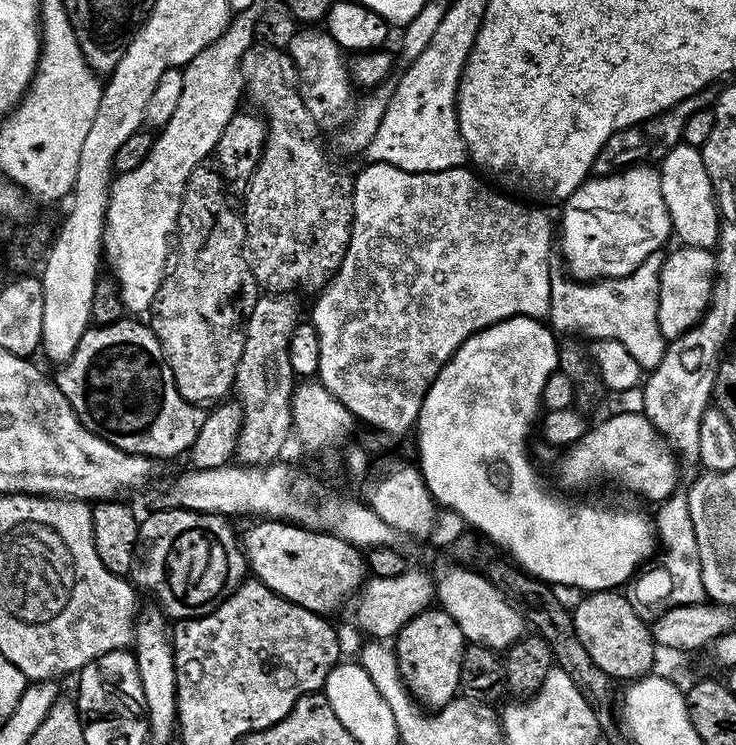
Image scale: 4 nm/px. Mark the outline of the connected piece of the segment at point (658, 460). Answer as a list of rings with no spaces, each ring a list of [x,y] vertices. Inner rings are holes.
[[[640,410],[620,412],[602,421],[597,428],[589,427],[585,435],[563,454],[565,456],[560,460],[560,480],[568,488],[580,488],[599,476],[609,476],[622,487],[655,502],[663,502],[677,491],[678,457]]]

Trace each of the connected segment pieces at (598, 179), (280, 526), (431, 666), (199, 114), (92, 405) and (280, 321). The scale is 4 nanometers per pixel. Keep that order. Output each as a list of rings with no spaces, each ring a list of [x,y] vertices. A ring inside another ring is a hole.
[[[633,166],[625,168],[623,172],[614,172],[610,176],[593,175],[591,178],[584,181],[582,186],[578,186],[578,190],[574,190],[574,194],[568,200],[563,201],[562,209],[564,213],[561,214],[560,220],[558,216],[558,252],[564,255],[563,267],[566,269],[567,275],[585,282],[593,280],[609,279],[613,280],[619,276],[630,274],[642,262],[646,262],[646,258],[650,258],[650,254],[661,251],[667,242],[668,236],[673,235],[672,223],[670,222],[670,214],[666,210],[666,202],[662,198],[662,186],[660,185],[660,173],[652,166]]]
[[[257,519],[242,532],[242,547],[255,579],[274,590],[274,594],[311,612],[328,614],[331,608],[345,603],[344,592],[359,592],[366,579],[366,556],[355,544],[295,522]]]
[[[430,606],[410,618],[410,622],[406,622],[406,626],[402,626],[402,630],[394,637],[394,647],[400,677],[425,709],[439,710],[457,699],[460,692],[460,663],[466,641],[462,630],[458,630],[458,622],[454,622],[454,618],[450,618],[443,608]]]
[[[237,11],[229,20],[224,33],[213,44],[203,48],[189,64],[184,65],[182,94],[178,98],[178,106],[170,122],[166,122],[164,127],[159,129],[150,154],[146,154],[146,162],[142,162],[142,166],[134,166],[134,170],[119,173],[113,179],[108,194],[108,209],[104,215],[102,256],[107,267],[108,264],[112,267],[111,275],[120,288],[120,297],[129,313],[147,313],[156,300],[160,283],[164,281],[166,269],[170,264],[170,249],[174,244],[176,219],[180,213],[180,199],[186,182],[194,166],[205,163],[215,153],[218,138],[222,138],[222,130],[226,130],[226,122],[230,122],[232,115],[241,107],[240,96],[242,100],[245,86],[244,75],[240,72],[240,63],[246,50],[250,50],[257,39],[257,19],[255,11]]]
[[[125,318],[113,324],[87,328],[74,354],[59,365],[60,373],[54,376],[54,382],[62,390],[66,402],[70,402],[74,414],[94,434],[124,452],[159,461],[191,449],[194,438],[198,438],[198,430],[202,430],[206,412],[203,407],[189,404],[182,394],[178,394],[174,374],[164,360],[158,338],[147,323],[139,324],[136,320],[139,319]]]
[[[288,290],[257,295],[244,321],[242,358],[238,358],[232,383],[235,403],[242,410],[235,459],[244,466],[263,466],[281,459],[280,451],[293,435],[292,389],[298,377],[290,366],[290,338],[301,323],[300,304]]]

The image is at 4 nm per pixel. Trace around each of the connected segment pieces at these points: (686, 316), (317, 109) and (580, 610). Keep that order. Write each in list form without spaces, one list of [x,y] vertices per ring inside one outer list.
[[[677,247],[677,252],[668,252],[660,271],[660,293],[658,294],[658,326],[665,341],[677,340],[683,332],[689,332],[704,317],[704,311],[712,302],[712,283],[716,279],[716,257],[709,249]]]
[[[304,26],[294,34],[294,38],[290,38],[286,51],[296,67],[300,97],[302,102],[306,102],[306,110],[310,110],[317,122],[342,119],[352,104],[354,83],[348,74],[345,53],[338,42],[334,42],[323,27]]]
[[[620,590],[587,593],[583,597],[585,600],[578,601],[576,608],[574,606],[571,609],[571,614],[577,638],[585,646],[590,658],[594,660],[594,665],[600,667],[613,681],[631,682],[639,680],[640,677],[649,675],[653,671],[652,663],[656,660],[658,645],[652,639],[651,627],[647,623],[644,625],[643,618],[636,613],[635,606],[637,607],[637,605],[627,595],[624,597],[622,593],[623,591]]]

